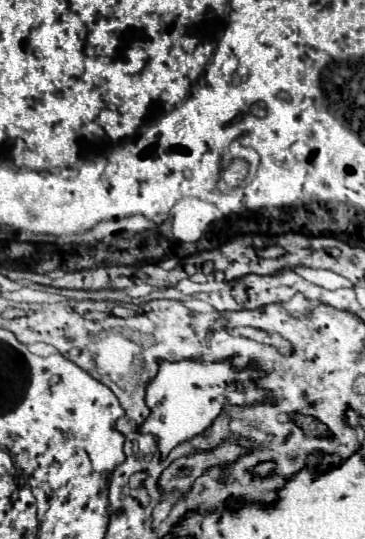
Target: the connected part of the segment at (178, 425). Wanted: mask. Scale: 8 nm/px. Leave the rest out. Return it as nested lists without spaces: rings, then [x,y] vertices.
[[[204,359],[178,363],[162,361],[156,379],[148,385],[146,403],[152,413],[144,421],[140,431],[156,435],[160,453],[162,457],[166,457],[174,449],[174,445],[200,435],[218,417],[224,403],[254,405],[266,401],[266,391],[254,385],[254,379],[260,375],[262,373],[256,371],[252,365],[248,365],[244,371],[236,371],[232,365]]]

